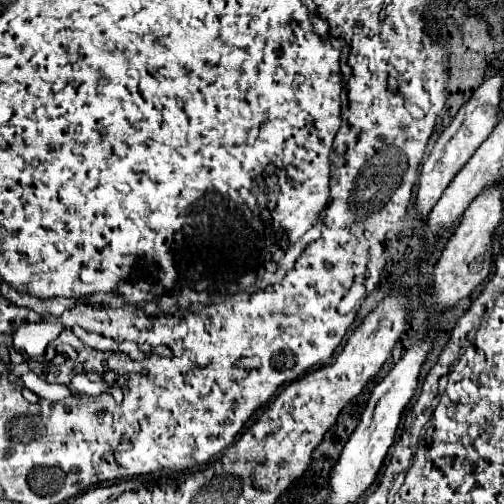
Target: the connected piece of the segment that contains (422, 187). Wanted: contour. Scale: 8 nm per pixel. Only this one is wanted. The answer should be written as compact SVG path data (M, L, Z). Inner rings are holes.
M495 74L473 92L471 100L459 110L459 114L453 118L453 122L443 130L443 134L435 142L427 162L423 164L421 178L419 178L419 194L415 200L415 210L419 212L421 220L429 216L437 200L443 196L445 188L451 184L457 172L465 166L465 162L475 154L475 150L487 140L491 130L495 128L499 120L499 100L501 100L499 94L501 94L501 74Z

